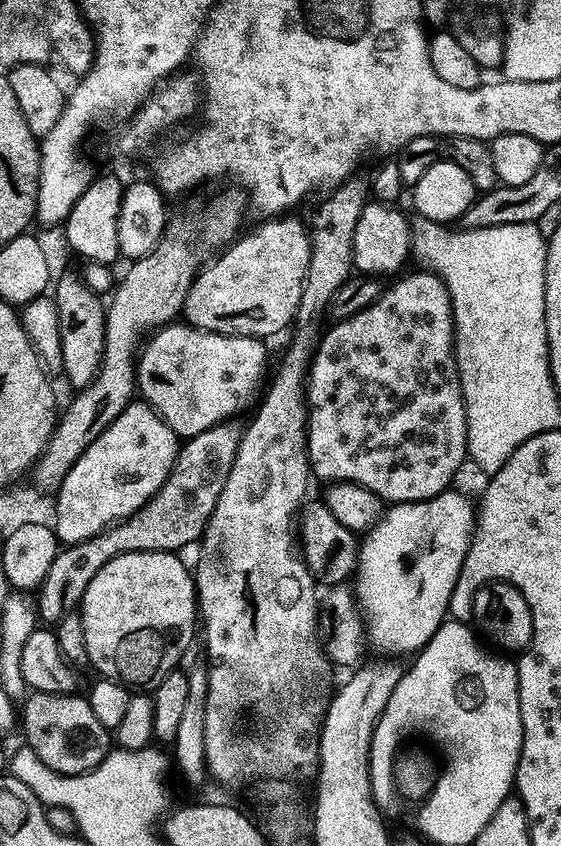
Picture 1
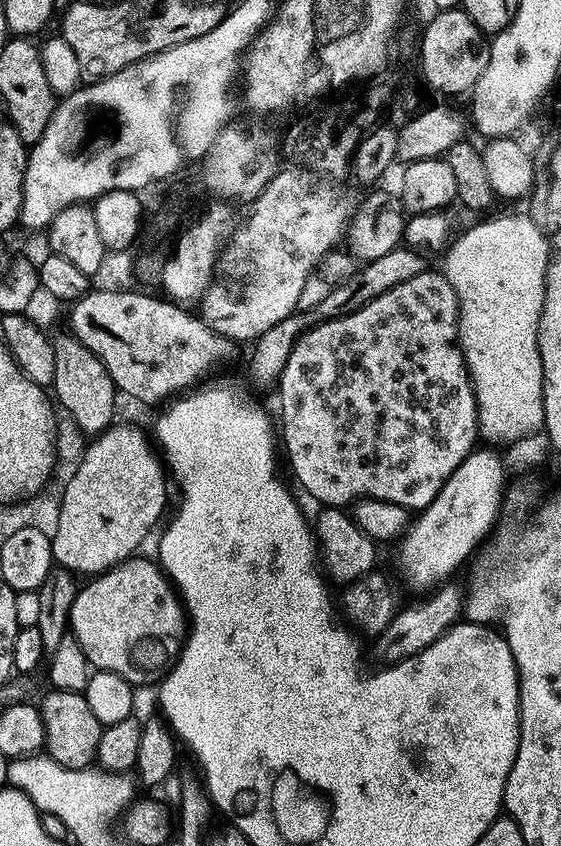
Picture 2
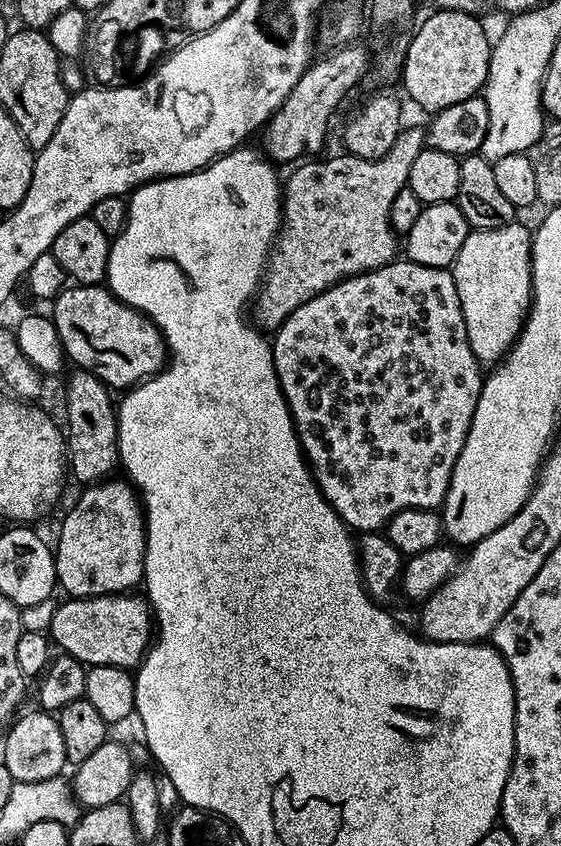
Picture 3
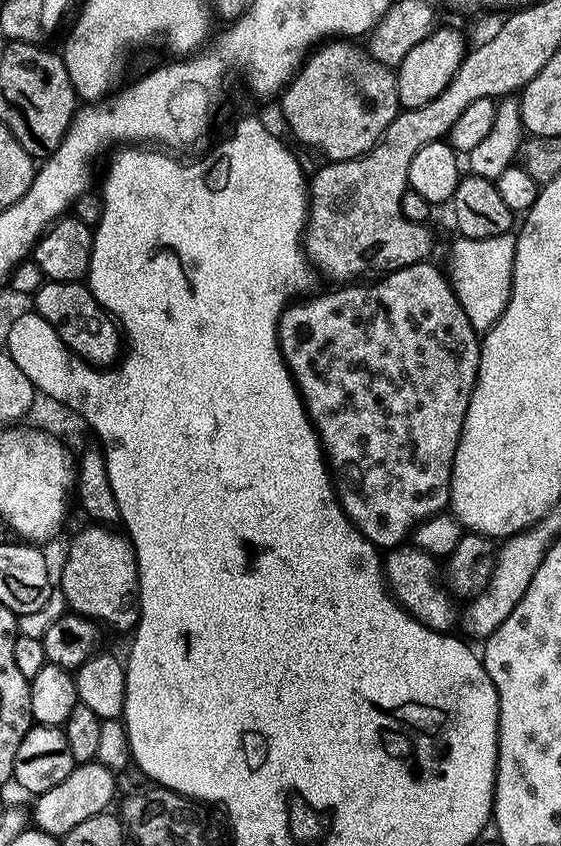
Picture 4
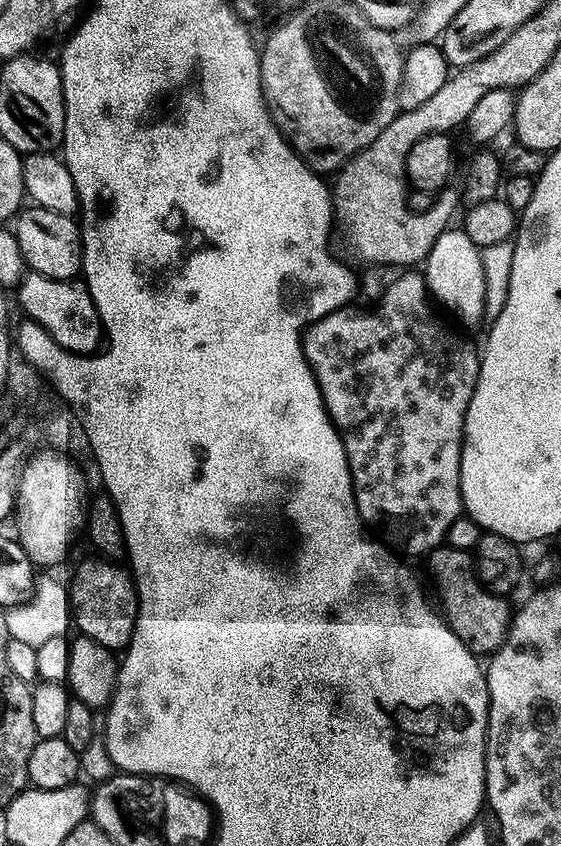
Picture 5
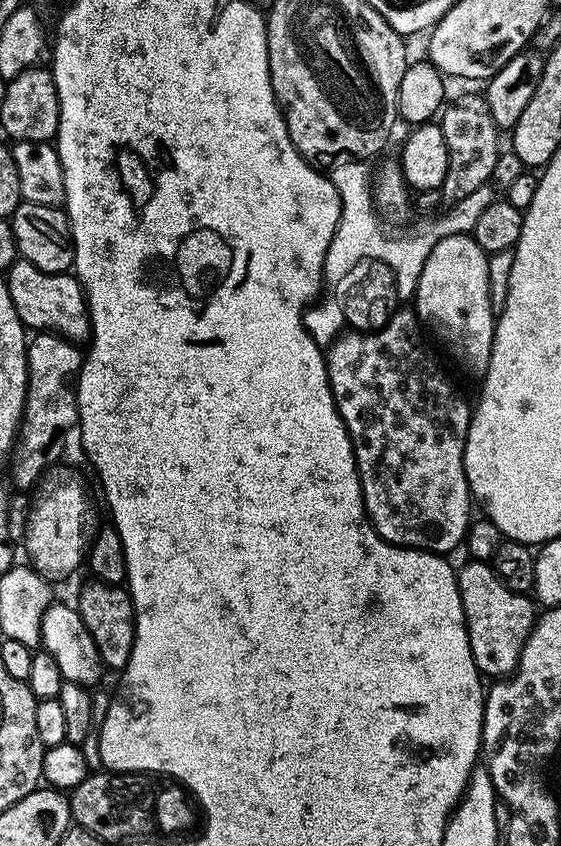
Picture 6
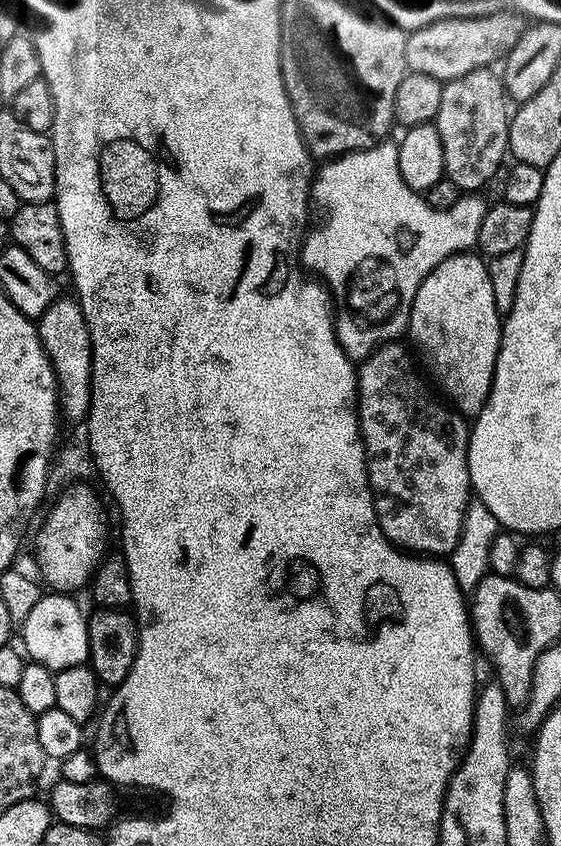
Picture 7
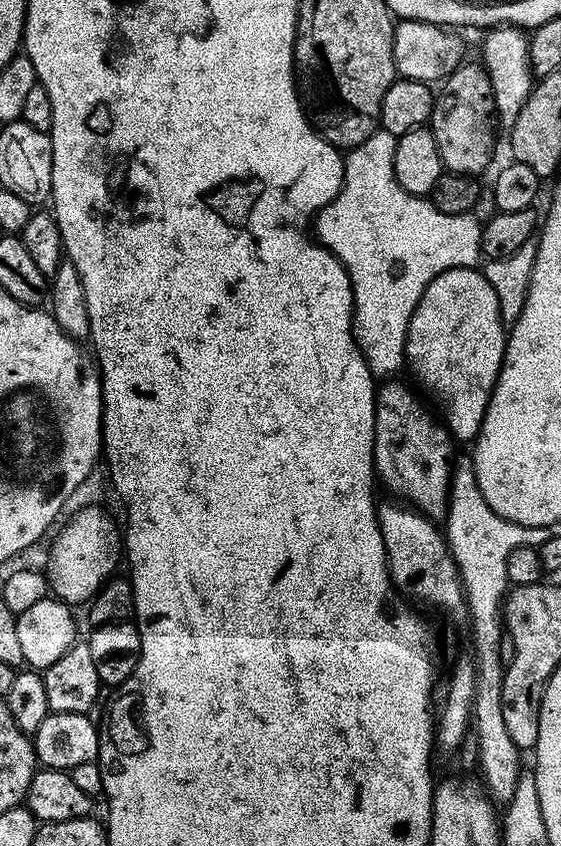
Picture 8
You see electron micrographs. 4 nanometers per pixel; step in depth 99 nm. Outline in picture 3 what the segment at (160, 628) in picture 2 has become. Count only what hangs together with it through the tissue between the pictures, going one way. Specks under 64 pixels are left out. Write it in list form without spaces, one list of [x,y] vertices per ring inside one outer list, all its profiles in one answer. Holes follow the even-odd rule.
[[[121,594],[119,596],[86,596],[68,598],[57,603],[56,613],[50,625],[50,639],[63,655],[72,656],[85,666],[105,664],[129,670],[135,669],[144,659],[154,640],[154,617],[143,595]]]

